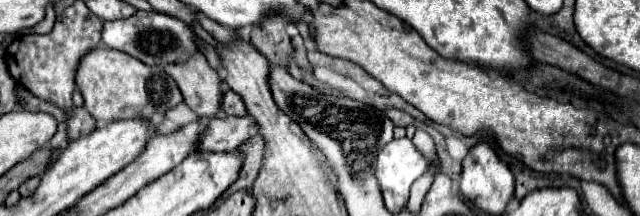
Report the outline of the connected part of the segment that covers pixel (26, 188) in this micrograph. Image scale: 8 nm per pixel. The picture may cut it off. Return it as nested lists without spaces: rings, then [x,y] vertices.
[[[33,176],[33,178],[29,178],[25,184],[21,184],[21,186],[19,186],[19,192],[21,192],[21,196],[25,196],[25,198],[33,196],[33,194],[35,194],[35,190],[39,188],[39,184],[41,184],[41,178],[39,178],[39,176]]]

